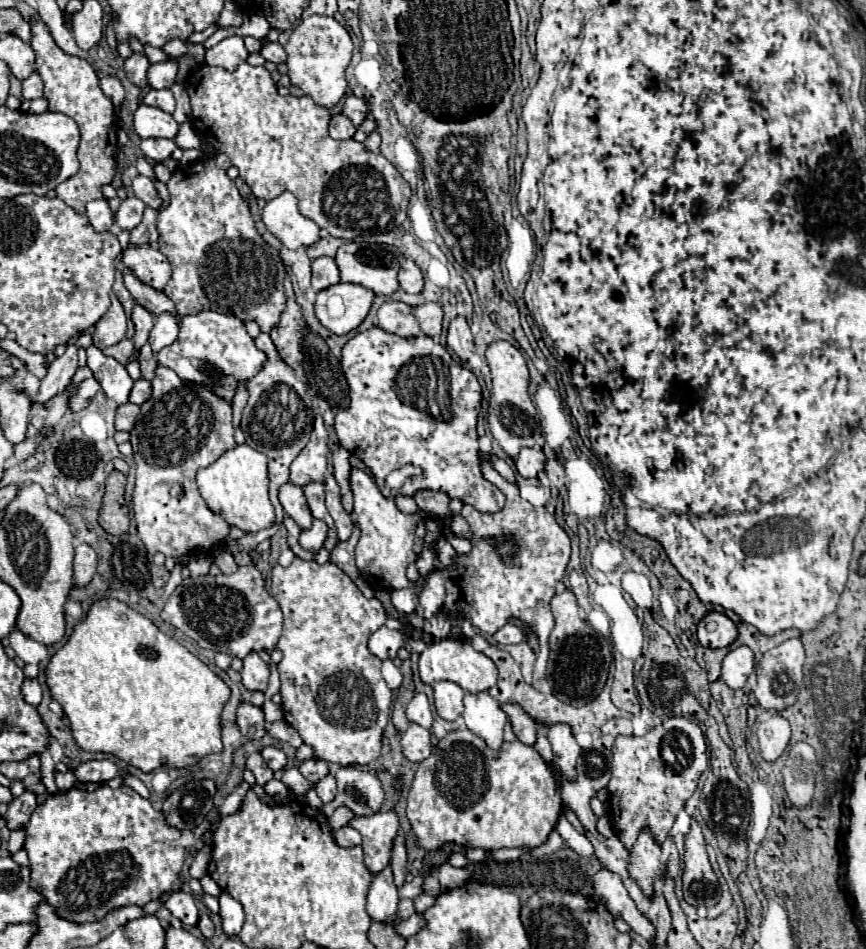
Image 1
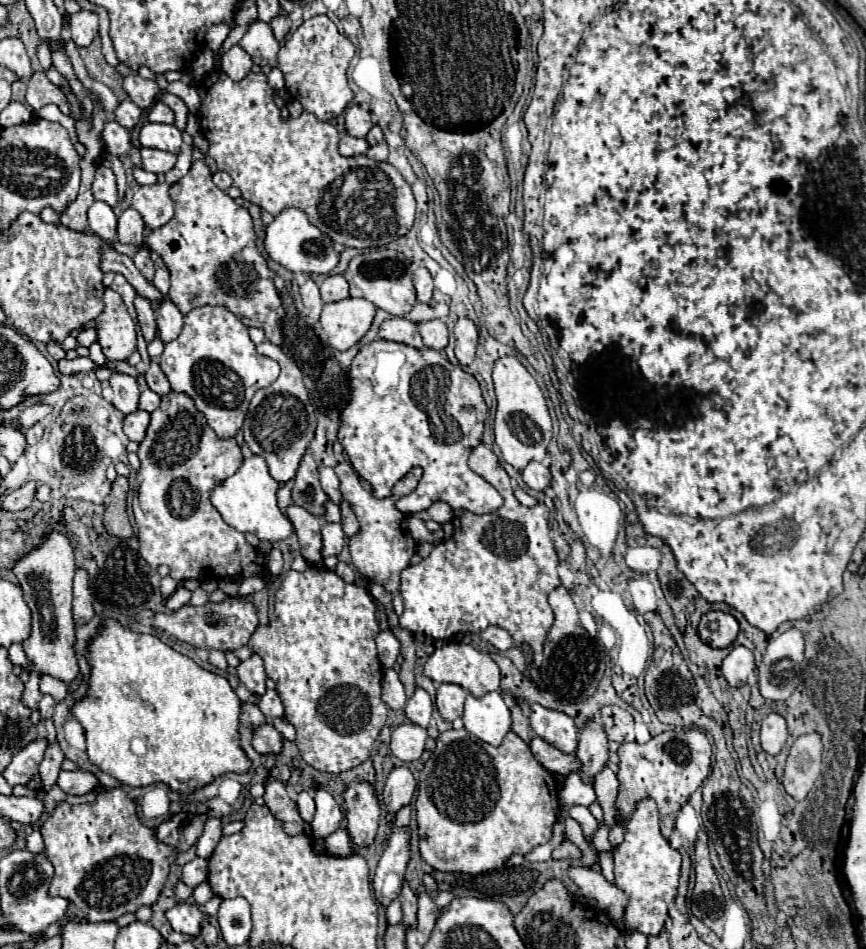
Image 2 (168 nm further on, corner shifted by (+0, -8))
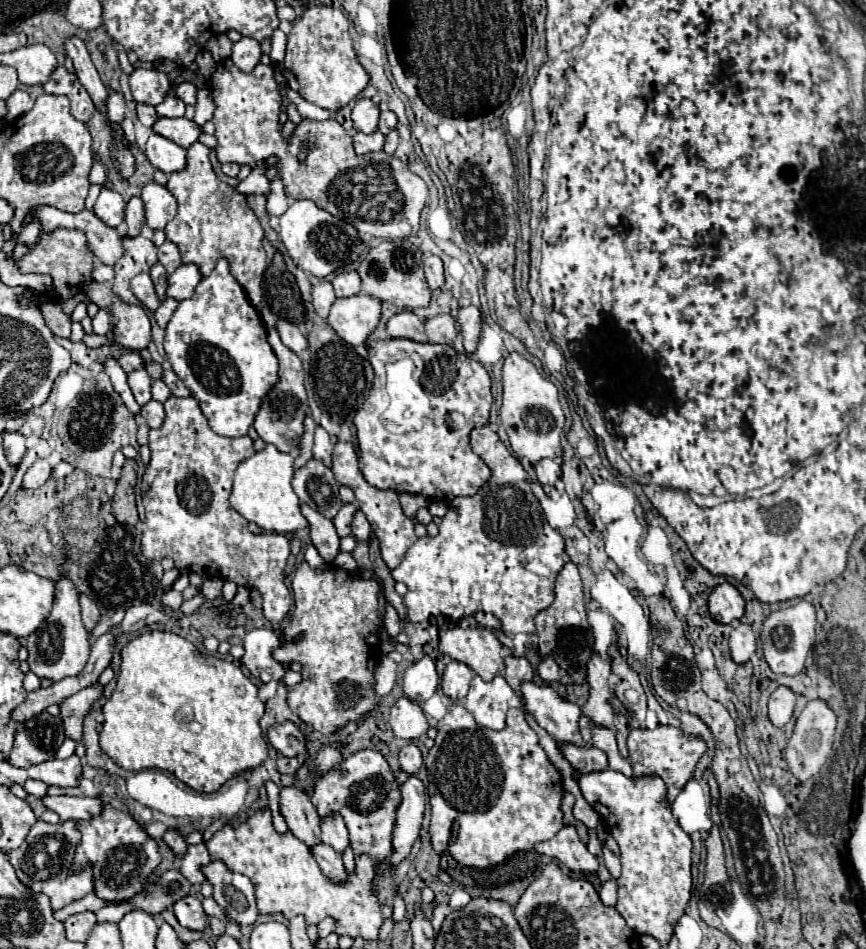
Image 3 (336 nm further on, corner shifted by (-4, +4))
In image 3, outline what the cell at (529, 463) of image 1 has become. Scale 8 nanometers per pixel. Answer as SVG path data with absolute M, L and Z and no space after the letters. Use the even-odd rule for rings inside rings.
M548 458L540 460L540 462L534 466L534 470L536 470L536 474L538 474L538 482L540 482L540 484L550 484L550 486L552 486L552 484L560 478L560 474L562 474L560 464L556 464L554 460L548 460Z

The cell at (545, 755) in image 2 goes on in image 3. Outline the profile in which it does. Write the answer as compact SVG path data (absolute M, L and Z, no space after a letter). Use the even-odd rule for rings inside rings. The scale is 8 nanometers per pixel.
M560 744L566 760L572 764L574 770L578 770L580 774L590 774L590 772L602 772L608 768L608 756L594 748L580 748L580 746L572 746L572 744Z

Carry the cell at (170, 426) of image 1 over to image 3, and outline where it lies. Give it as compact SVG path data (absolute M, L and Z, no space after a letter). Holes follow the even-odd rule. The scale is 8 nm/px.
M170 396L164 404L166 420L162 428L150 430L150 450L152 460L144 472L144 494L142 504L146 508L144 520L144 536L142 536L142 554L150 560L162 560L170 556L178 570L196 572L202 578L222 578L234 584L246 584L248 588L256 588L264 602L264 616L270 622L282 622L288 618L292 610L292 594L284 584L284 568L290 556L290 540L284 534L266 532L266 534L252 534L248 530L248 520L242 518L228 502L232 490L232 476L236 466L250 458L256 450L250 436L242 438L224 438L210 430L198 400L188 398L174 398Z

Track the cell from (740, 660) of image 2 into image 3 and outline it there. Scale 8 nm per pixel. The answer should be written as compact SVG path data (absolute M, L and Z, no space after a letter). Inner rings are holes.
M736 624L732 634L730 634L730 652L732 652L732 660L738 664L748 662L754 652L756 652L756 636L750 628L750 624Z

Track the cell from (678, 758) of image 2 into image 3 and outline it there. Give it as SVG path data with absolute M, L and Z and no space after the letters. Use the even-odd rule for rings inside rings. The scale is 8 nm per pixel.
M660 724L654 730L632 730L628 736L628 752L634 776L660 776L668 786L668 800L674 802L684 784L692 778L696 762L706 752L706 744L700 738L686 738L680 728Z

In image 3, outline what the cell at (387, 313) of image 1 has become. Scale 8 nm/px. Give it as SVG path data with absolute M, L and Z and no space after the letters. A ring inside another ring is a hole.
M402 310L394 314L388 320L386 326L388 338L406 338L414 342L426 342L426 332L424 332L424 322L410 310Z

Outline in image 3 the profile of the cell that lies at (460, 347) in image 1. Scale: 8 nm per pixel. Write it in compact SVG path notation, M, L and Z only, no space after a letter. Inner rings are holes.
M464 306L458 310L458 324L464 336L464 348L466 352L476 352L478 340L480 340L480 326L482 326L482 318L480 318L480 310L476 306Z

